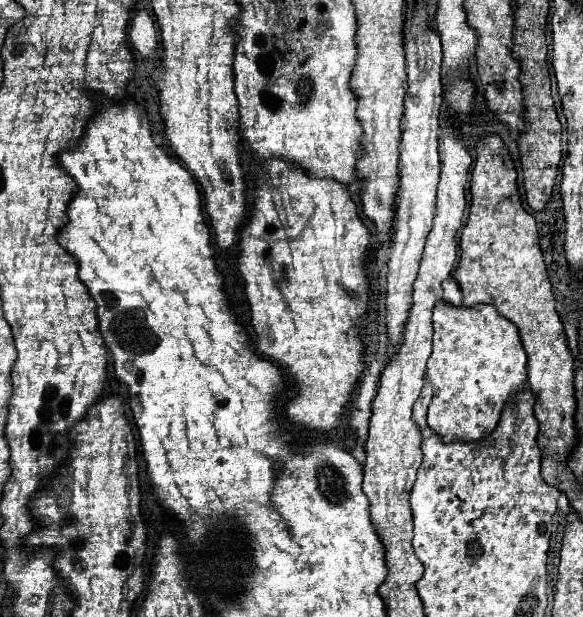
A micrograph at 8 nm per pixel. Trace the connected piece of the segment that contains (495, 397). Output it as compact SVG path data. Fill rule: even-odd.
M438 301L436 303L436 309L434 309L434 349L432 349L432 355L428 359L428 369L426 369L426 377L430 379L432 383L432 401L430 401L430 407L428 407L428 427L444 437L442 441L480 441L482 437L488 437L496 425L496 419L500 417L504 405L508 403L508 399L512 397L512 393L520 393L520 385L526 385L528 383L528 377L526 377L526 353L522 349L522 341L518 337L518 329L514 323L506 321L504 317L500 317L494 309L494 305L476 305L474 309L470 307L452 307L450 303L446 301Z

